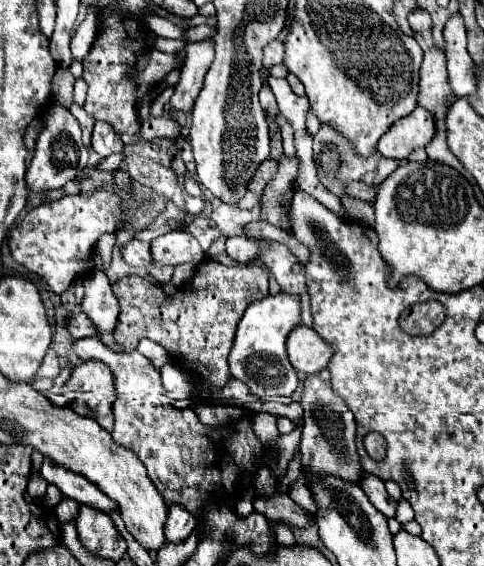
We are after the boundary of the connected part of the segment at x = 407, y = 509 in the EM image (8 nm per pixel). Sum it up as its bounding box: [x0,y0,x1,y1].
[397,501,415,525]

